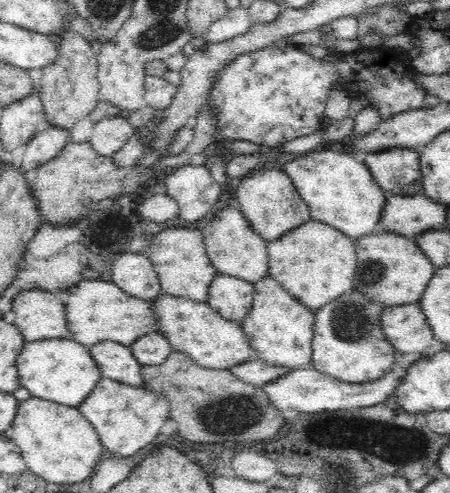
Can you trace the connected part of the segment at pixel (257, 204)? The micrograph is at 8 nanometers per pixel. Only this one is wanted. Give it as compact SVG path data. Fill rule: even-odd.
M267 166L254 171L252 176L245 178L234 189L232 195L237 197L237 206L243 212L253 231L265 241L269 242L283 237L287 232L312 219L305 200L294 188L291 178L283 170Z

